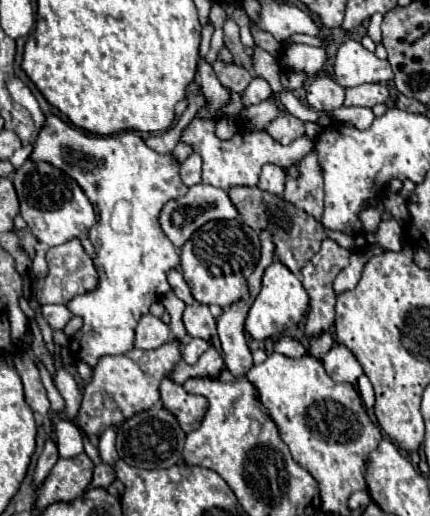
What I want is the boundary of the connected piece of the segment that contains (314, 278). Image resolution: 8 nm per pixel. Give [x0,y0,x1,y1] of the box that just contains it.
[302,238,350,338]

